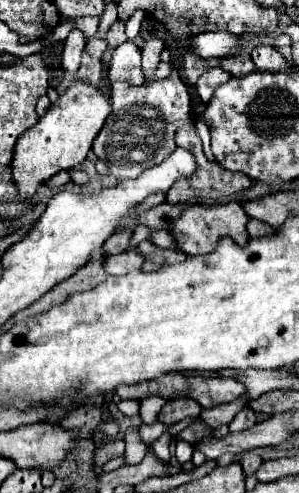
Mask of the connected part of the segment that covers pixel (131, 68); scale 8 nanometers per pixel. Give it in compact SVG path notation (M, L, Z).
M126 41L118 45L112 53L112 61L108 67L110 81L126 81L130 85L142 83L142 71L140 71L140 51L132 41Z

